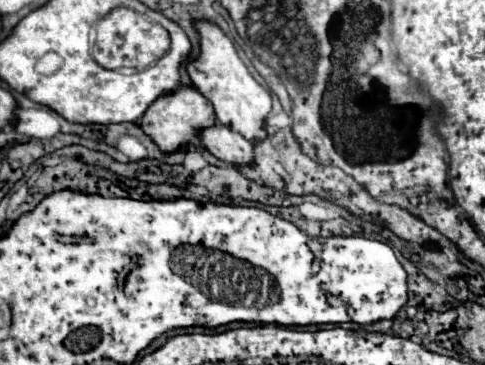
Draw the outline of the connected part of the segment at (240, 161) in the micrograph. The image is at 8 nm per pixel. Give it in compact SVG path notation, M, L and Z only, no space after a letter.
M215 124L203 130L203 134L199 134L199 140L213 156L223 162L229 162L233 166L253 164L253 144L223 124Z

